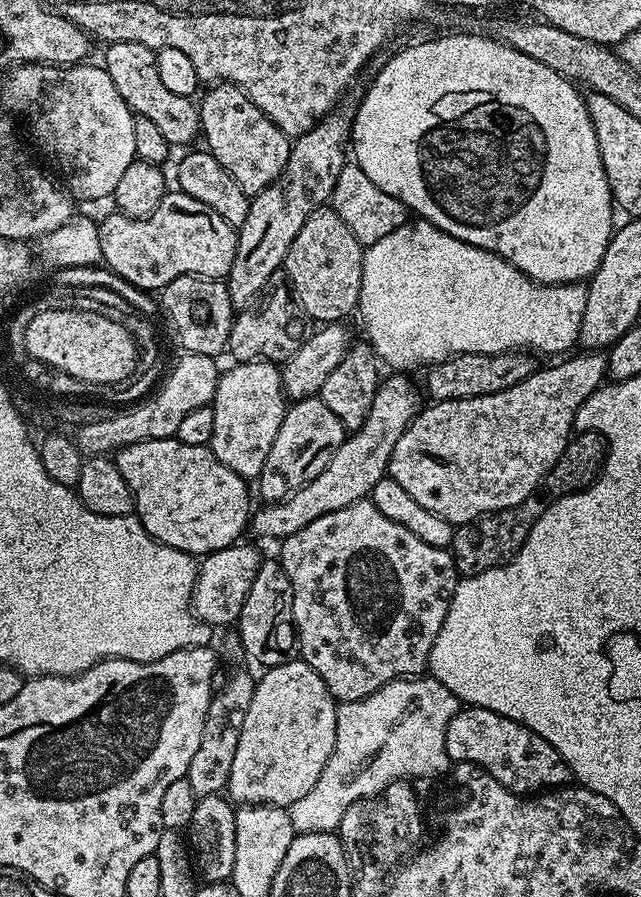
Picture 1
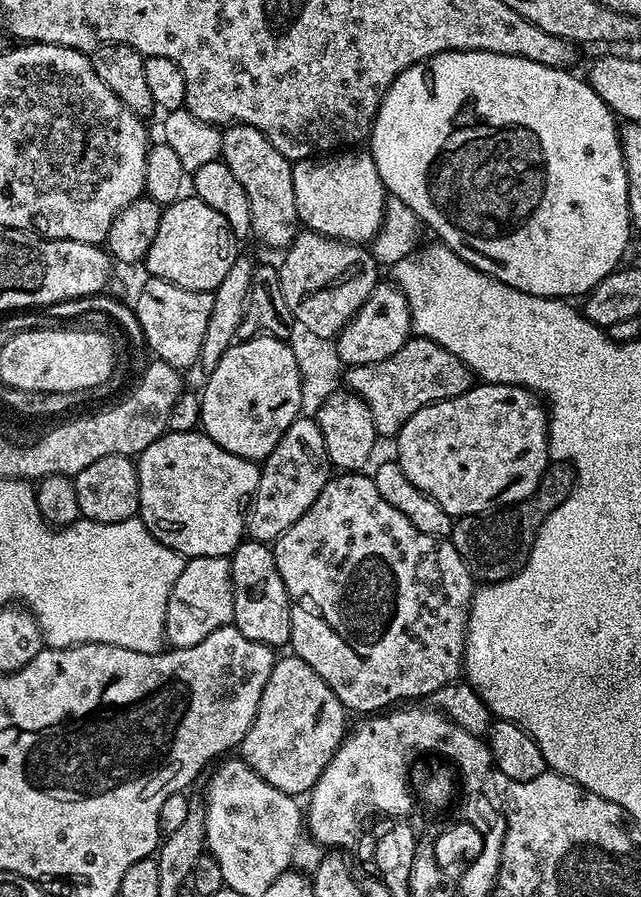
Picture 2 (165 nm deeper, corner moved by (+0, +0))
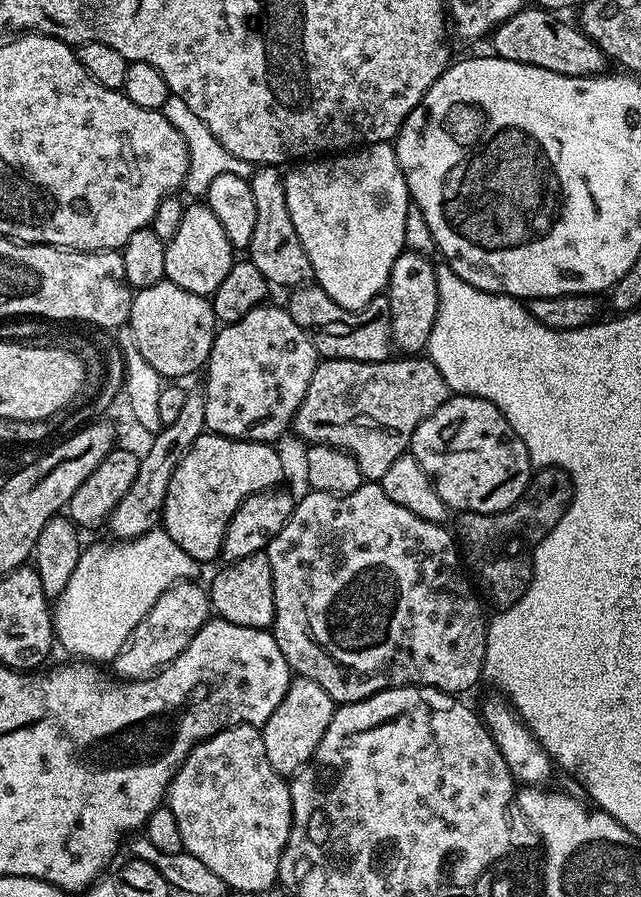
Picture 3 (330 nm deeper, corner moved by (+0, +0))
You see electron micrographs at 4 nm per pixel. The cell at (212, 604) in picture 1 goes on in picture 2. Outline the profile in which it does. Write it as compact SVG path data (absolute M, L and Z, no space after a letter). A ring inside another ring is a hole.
M193 556L185 563L182 574L178 574L174 590L170 590L164 639L173 648L198 646L198 642L214 634L214 630L229 627L233 614L231 559L226 556Z

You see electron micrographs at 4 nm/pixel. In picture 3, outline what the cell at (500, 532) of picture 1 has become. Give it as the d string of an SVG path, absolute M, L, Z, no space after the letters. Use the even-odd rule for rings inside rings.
M541 467L528 483L527 495L536 497L521 498L505 512L461 512L455 517L454 536L463 563L486 600L488 595L487 603L492 603L496 610L514 606L526 594L532 580L532 556L536 547L572 505L572 479L563 468Z

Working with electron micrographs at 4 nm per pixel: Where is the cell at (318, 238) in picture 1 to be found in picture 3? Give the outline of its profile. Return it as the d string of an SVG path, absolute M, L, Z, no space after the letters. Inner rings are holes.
M301 286L289 296L292 297L286 301L286 307L290 318L294 318L294 322L298 322L302 331L311 338L312 345L321 357L330 360L378 362L393 355L387 299L377 298L360 311L351 312L338 306L338 302L329 298L319 286Z

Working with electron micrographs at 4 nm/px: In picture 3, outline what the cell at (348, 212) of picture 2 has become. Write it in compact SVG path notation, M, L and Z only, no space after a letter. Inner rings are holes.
M391 143L369 144L359 150L349 151L347 154L332 154L327 158L312 158L307 162L297 163L287 169L284 185L286 186L286 206L290 206L290 219L294 222L294 230L298 230L298 238L302 238L306 258L310 258L315 283L329 298L338 302L338 306L342 306L351 312L358 312L361 308L365 308L387 289L390 270L400 253L405 251L406 248L404 235L406 234L406 218L410 197L408 195L408 183L404 177L404 172L400 169L395 147Z

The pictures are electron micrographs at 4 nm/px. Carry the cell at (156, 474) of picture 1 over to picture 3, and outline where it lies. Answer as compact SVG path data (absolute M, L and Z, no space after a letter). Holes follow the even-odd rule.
M205 434L194 441L182 462L178 462L174 478L170 478L170 486L166 490L162 527L170 534L170 538L174 538L174 542L178 542L178 546L182 546L182 550L186 550L186 554L190 554L192 560L203 562L217 559L226 526L230 518L234 518L234 510L238 510L246 498L275 489L279 485L276 483L284 476L284 464L272 448L275 447L271 443L232 440L229 436Z

